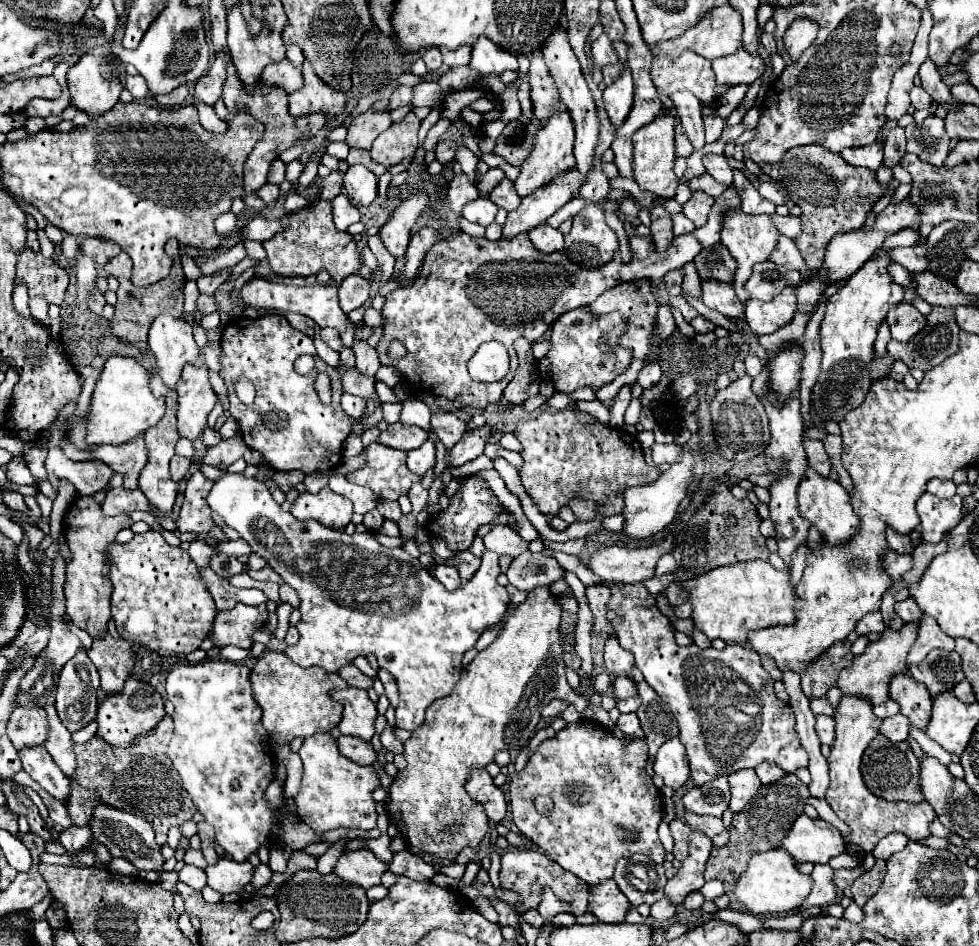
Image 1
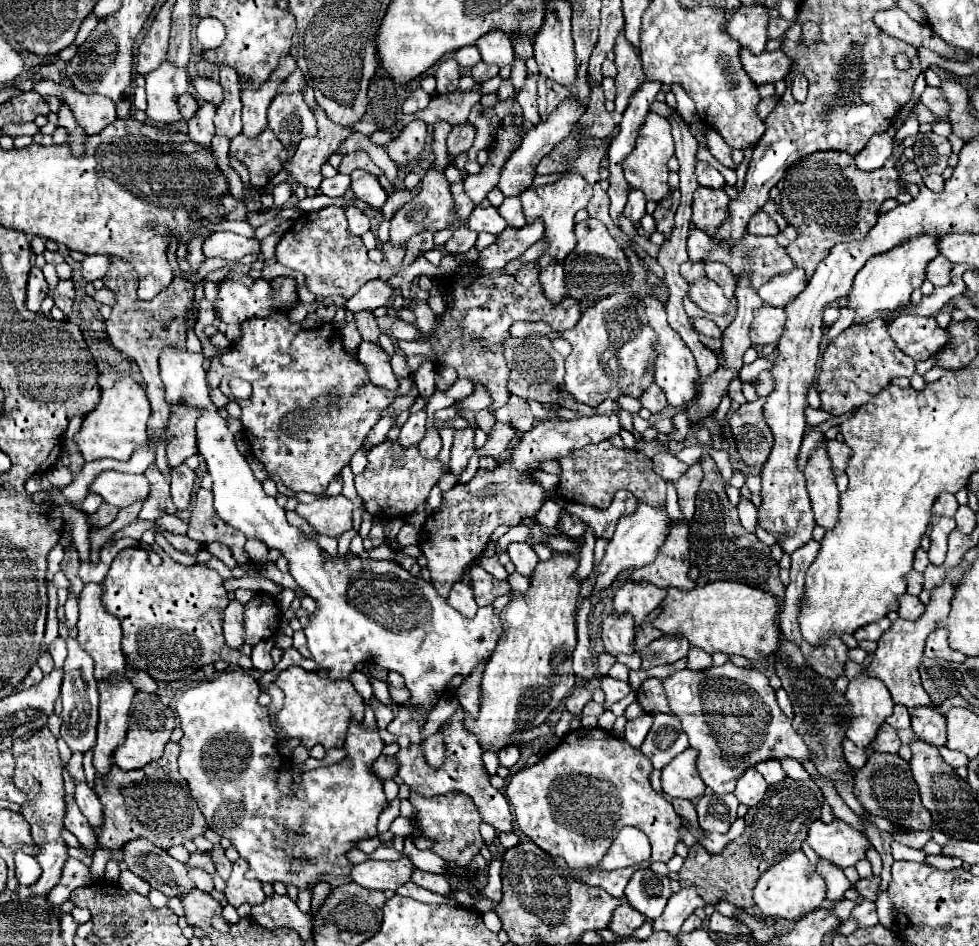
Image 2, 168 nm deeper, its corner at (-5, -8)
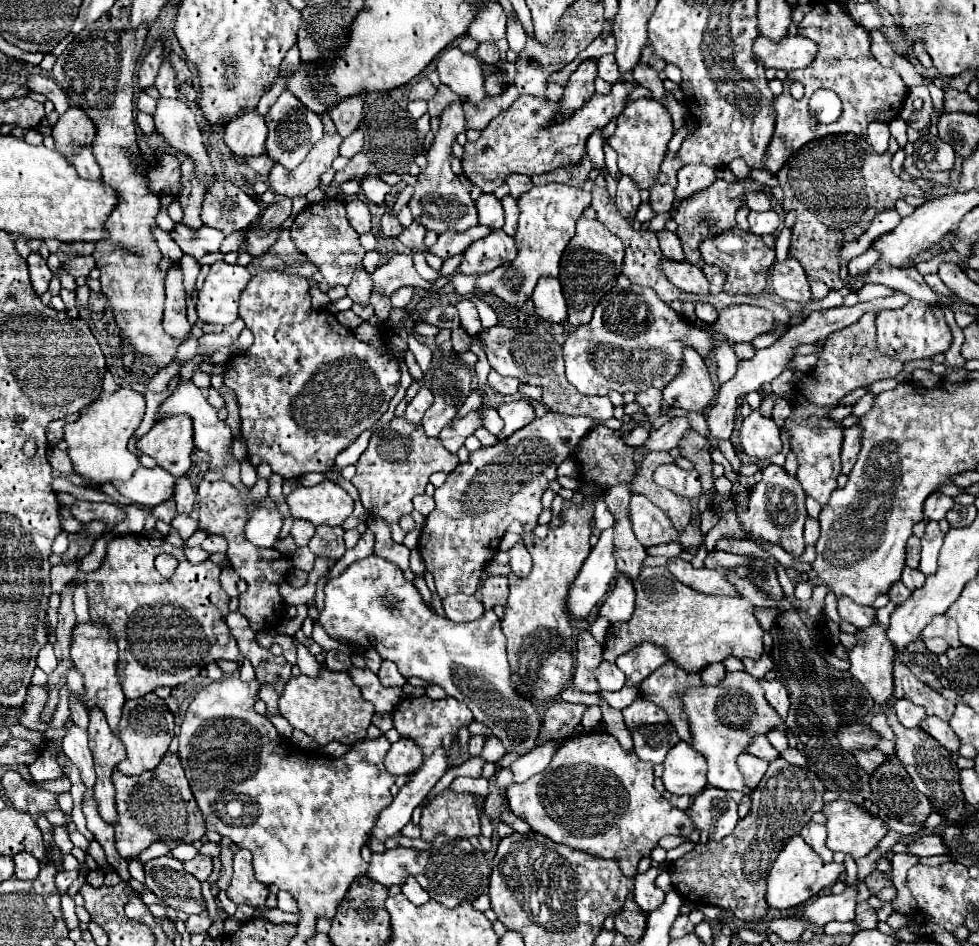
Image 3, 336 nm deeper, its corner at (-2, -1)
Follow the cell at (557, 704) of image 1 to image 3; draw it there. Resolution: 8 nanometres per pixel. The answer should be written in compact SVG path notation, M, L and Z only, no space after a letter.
M579 631L577 635L577 657L575 657L575 675L573 675L573 685L579 687L581 691L587 693L597 693L599 685L593 677L595 667L603 661L603 649L601 645L593 639L589 631Z

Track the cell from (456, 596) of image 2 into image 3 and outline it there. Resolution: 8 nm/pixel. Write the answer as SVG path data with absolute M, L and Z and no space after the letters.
M461 593L445 597L443 609L445 609L445 615L457 623L475 621L477 617L481 617L485 613L481 601L475 595L461 595Z

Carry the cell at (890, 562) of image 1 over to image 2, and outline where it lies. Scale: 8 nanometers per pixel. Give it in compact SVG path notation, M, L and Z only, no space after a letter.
M910 570L910 572L906 574L908 594L914 594L914 596L918 596L918 594L920 594L920 590L922 590L922 582L924 582L924 576L922 576L920 572L916 572L916 570Z

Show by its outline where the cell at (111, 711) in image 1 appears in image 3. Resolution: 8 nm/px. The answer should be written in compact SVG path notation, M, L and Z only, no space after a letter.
M149 693L145 697L125 701L123 717L119 723L119 733L121 733L121 741L125 745L127 757L117 765L117 769L125 775L141 775L143 771L155 769L159 765L159 761L163 759L163 755L167 753L169 743L175 735L173 715L167 709L163 699L159 699L155 693Z

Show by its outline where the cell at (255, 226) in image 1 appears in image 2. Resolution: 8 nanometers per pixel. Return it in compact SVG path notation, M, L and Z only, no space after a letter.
M214 232L202 246L204 256L218 256L228 262L240 260L246 254L260 254L260 240L244 238L234 232Z

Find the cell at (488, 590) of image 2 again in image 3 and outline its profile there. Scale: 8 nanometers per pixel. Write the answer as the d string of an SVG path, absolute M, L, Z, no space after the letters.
M487 577L481 585L481 601L485 609L493 609L495 605L503 605L509 595L507 577Z

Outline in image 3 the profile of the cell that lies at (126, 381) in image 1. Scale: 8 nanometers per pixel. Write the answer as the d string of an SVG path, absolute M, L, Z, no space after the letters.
M121 387L111 395L97 397L89 407L81 411L79 421L65 423L63 441L67 443L67 453L73 463L73 471L85 479L89 487L101 487L113 481L127 481L133 471L139 467L139 459L129 453L127 441L141 425L145 415L145 397Z

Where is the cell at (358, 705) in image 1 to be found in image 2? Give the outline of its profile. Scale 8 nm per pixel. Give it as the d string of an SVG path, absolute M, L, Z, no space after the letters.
M228 670L214 680L200 682L198 686L184 690L176 706L180 726L184 730L184 738L180 740L182 752L178 758L180 776L184 776L188 782L190 794L198 802L208 828L228 838L238 850L240 858L250 864L248 878L270 884L294 884L300 890L316 884L318 880L336 880L328 882L332 888L352 882L348 880L352 864L344 854L352 848L352 842L374 838L378 834L378 816L386 808L382 780L372 772L372 762L380 756L384 742L380 740L378 730L368 730L364 722L352 720L344 742L348 752L346 758L350 760L350 772L344 768L344 760L340 760L332 766L320 766L316 770L304 772L304 778L295 784L290 778L290 768L276 750L276 732L270 724L268 708L258 704L258 694L258 680L254 680L246 670Z

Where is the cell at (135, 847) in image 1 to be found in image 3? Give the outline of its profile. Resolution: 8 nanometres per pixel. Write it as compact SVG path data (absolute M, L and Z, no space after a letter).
M157 857L145 863L145 885L177 911L207 911L207 903L201 895L201 883L191 873L185 873L183 863L173 857Z

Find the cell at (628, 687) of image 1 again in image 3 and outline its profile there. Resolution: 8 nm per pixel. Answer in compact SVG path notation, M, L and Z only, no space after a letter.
M603 661L593 673L601 691L619 691L625 685L625 673L615 663Z

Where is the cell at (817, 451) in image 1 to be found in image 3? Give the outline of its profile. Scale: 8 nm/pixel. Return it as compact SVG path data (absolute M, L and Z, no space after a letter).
M857 425L845 429L845 439L843 439L843 451L841 451L841 461L843 461L843 473L849 475L855 459L859 455L861 449L861 429L857 429Z

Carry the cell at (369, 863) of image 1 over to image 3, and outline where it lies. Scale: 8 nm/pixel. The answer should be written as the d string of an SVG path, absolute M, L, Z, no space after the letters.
M437 835L435 841L431 841L431 847L425 851L395 847L391 851L385 851L383 855L375 853L369 863L367 875L385 887L403 885L407 881L407 877L415 877L417 883L425 891L429 891L431 899L453 909L461 901L473 903L479 895L483 895L487 891L491 869L485 859L485 853L475 849L469 843L469 839L449 839L445 835Z

